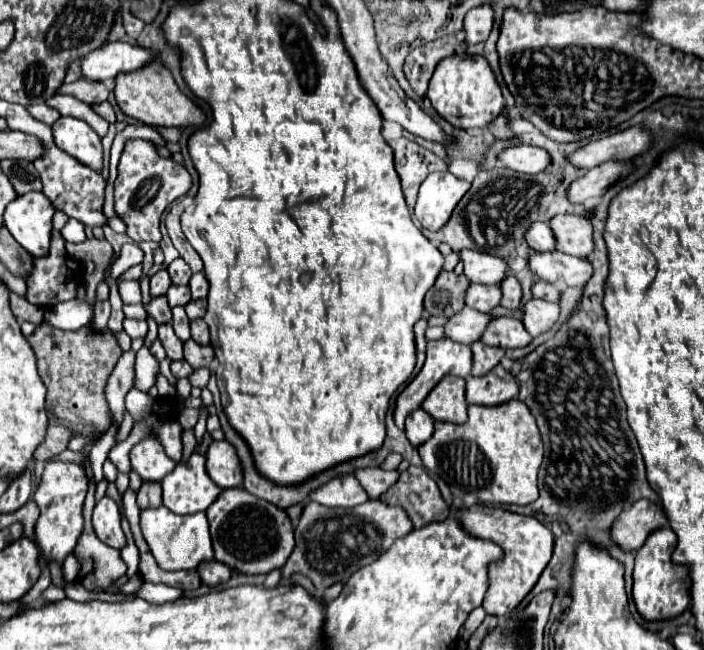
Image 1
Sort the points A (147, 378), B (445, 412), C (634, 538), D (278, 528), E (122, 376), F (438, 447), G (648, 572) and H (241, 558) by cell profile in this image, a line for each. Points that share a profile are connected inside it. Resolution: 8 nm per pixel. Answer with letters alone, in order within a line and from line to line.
A
B
C
D H
E
F
G

